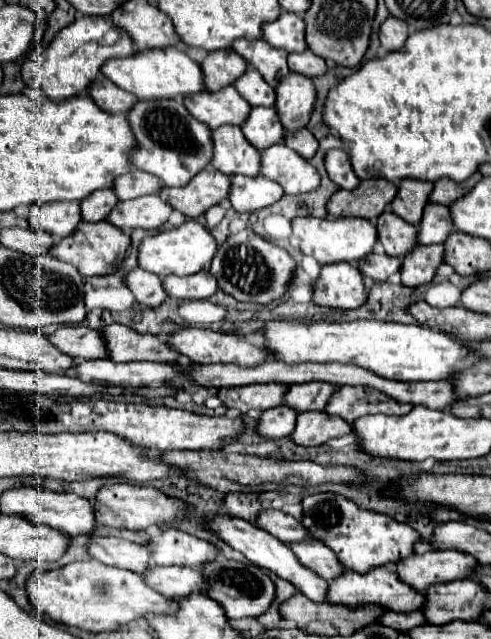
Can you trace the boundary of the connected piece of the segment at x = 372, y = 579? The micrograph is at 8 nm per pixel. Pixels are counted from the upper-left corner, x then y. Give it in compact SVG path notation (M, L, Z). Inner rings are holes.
M378 567L370 569L370 573L354 573L346 571L338 579L328 583L328 601L336 605L346 605L346 607L358 607L358 605L380 605L382 609L390 609L396 613L410 613L410 611L420 611L426 603L426 595L412 589L404 581L400 581L398 573L394 567Z

